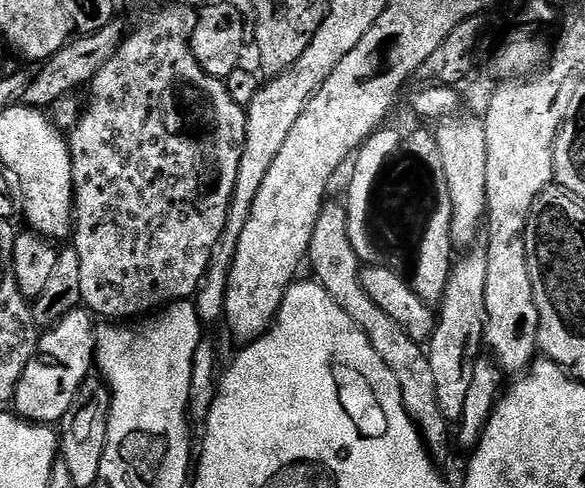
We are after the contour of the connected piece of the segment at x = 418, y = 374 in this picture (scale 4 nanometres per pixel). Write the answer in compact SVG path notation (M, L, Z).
M325 203L318 214L318 222L314 222L314 234L310 238L307 263L312 263L311 275L323 286L326 294L346 310L350 322L368 336L370 346L378 353L378 358L390 366L390 374L398 378L398 390L402 390L402 406L406 406L406 414L416 423L416 429L424 438L424 447L432 458L432 463L444 466L448 460L448 440L450 444L450 422L442 414L438 406L438 389L434 383L434 373L430 370L428 353L425 345L414 342L370 294L362 286L360 269L362 262L358 254L354 254L354 246L350 246L350 230L348 229L348 209L343 203Z

